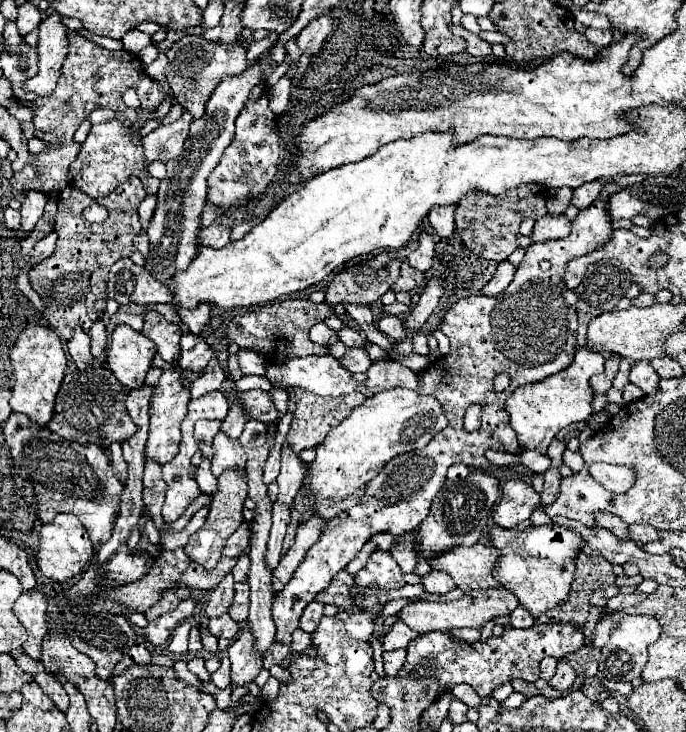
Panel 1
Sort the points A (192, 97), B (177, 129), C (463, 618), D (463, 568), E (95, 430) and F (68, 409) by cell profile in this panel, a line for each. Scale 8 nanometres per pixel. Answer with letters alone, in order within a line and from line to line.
A
B
C
D
E F

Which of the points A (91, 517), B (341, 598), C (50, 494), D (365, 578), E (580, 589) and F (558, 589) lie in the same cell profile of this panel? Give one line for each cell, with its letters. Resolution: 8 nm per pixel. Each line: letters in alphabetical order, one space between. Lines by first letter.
A C
B
D
E
F

